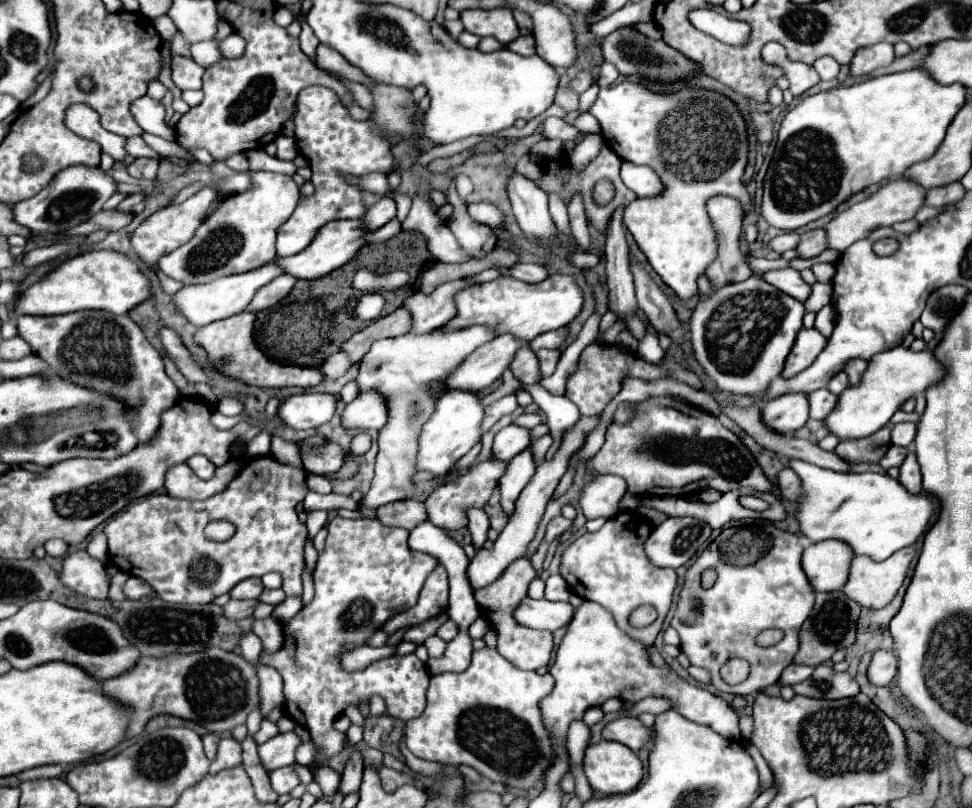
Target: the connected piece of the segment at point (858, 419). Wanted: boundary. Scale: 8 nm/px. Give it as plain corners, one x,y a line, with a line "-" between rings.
895,347
885,353
877,353
877,357
871,357
865,373
861,375
861,381
857,385
847,387
833,409
829,417
823,421
827,431
843,441
849,439
861,439
875,431
879,431
883,425
889,423
893,413
905,403
905,399
923,393
927,387
935,385
943,377
943,367
933,357
933,351
911,351
905,347

